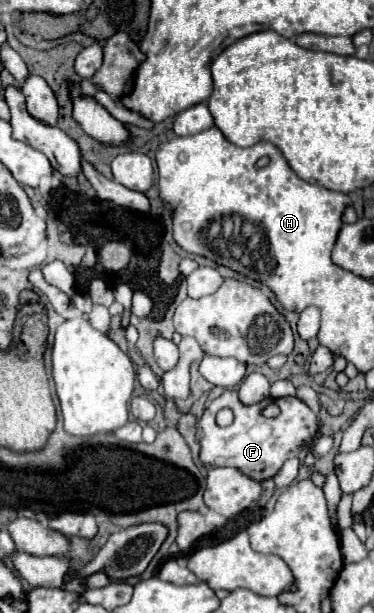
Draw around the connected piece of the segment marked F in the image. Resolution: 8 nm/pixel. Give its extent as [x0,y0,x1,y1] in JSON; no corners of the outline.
[196,390,316,482]

